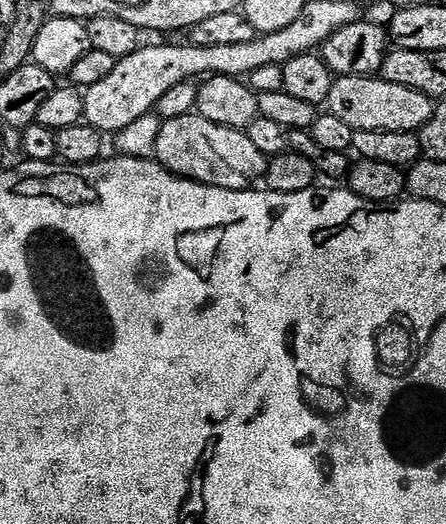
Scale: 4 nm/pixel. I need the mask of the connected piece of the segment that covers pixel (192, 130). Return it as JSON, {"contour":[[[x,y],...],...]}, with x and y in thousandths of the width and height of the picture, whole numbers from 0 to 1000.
{"contour":[[[442,218],[386,225],[361,239],[343,303],[388,336],[522,366],[567,361],[570,349],[594,338],[601,311],[601,300],[574,286],[549,248],[484,240],[484,233]]]}

